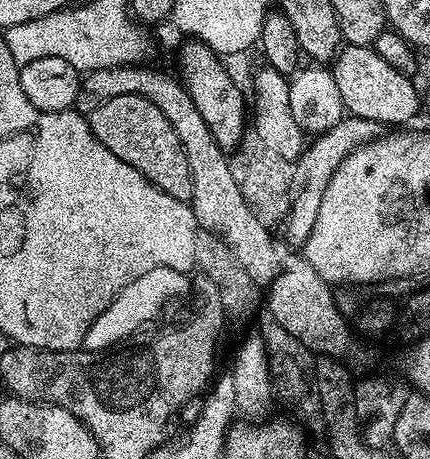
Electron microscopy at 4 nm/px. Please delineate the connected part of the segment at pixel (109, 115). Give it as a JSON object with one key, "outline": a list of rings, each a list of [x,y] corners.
{"outline":[[[122,95],[110,98],[88,114],[91,132],[112,154],[117,155],[142,173],[146,179],[158,186],[172,198],[187,203],[191,201],[193,183],[190,182],[190,166],[181,140],[166,116],[149,99],[141,95]]]}

